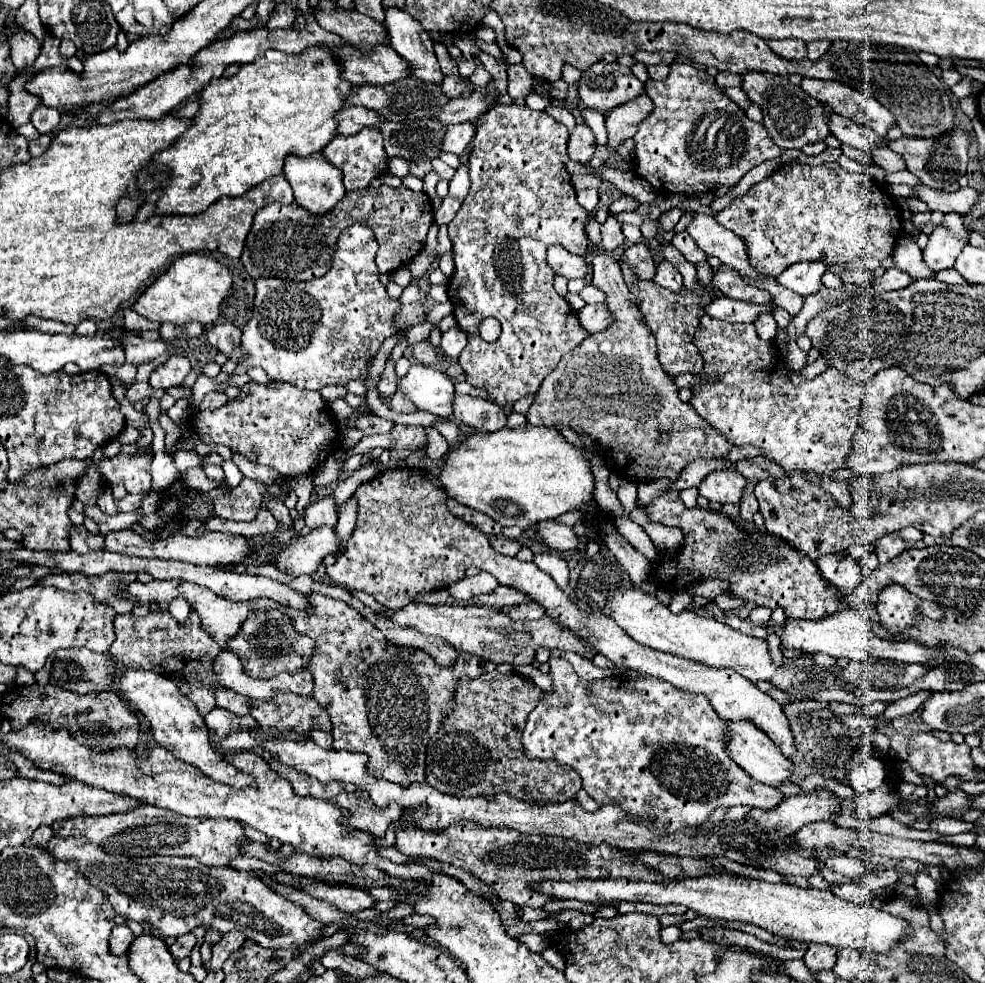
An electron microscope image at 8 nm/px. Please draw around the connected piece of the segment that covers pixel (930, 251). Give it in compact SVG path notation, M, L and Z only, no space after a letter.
M946 214L942 224L930 234L928 246L922 250L924 262L934 272L952 268L966 244L968 244L968 234L962 226L962 216Z

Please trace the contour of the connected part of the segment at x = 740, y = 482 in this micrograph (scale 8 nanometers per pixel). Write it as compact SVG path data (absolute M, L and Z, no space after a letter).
M736 470L710 472L708 480L702 480L698 492L710 502L718 504L740 504L746 488L746 478Z

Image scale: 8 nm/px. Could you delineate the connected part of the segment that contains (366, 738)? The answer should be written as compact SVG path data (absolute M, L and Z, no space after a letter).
M311 594L308 596L310 610L298 609L274 604L274 610L289 616L292 626L296 628L296 636L308 636L316 642L314 652L308 660L308 670L314 678L314 700L330 714L332 720L332 736L334 750L352 750L364 752L368 756L366 770L370 776L396 782L396 784L414 784L424 780L424 760L426 760L426 744L442 726L442 720L454 710L454 692L462 678L474 680L488 672L488 662L480 656L458 650L456 662L452 666L440 666L428 652L420 648L396 646L390 644L384 634L364 620L354 608L344 602L338 602L328 596Z

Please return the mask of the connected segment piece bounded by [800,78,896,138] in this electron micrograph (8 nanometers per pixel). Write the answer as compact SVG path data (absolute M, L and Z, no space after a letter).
M804 78L800 86L808 96L826 104L832 112L872 128L880 138L886 138L886 132L896 124L892 112L884 104L846 84Z

